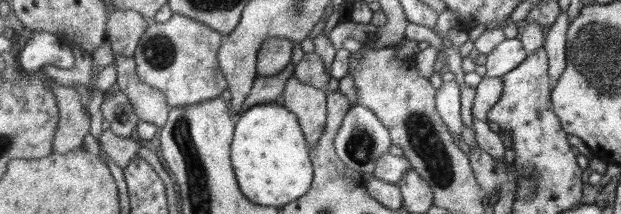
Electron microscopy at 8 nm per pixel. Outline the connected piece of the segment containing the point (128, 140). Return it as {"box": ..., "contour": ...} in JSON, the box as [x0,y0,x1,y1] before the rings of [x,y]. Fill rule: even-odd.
{"box":[98,129,142,170],"contour":[[[107,129],[101,132],[98,143],[101,145],[102,151],[107,153],[107,156],[117,166],[125,170],[133,158],[138,156],[138,150],[142,147],[139,139],[133,140],[134,137],[121,137]]]}

